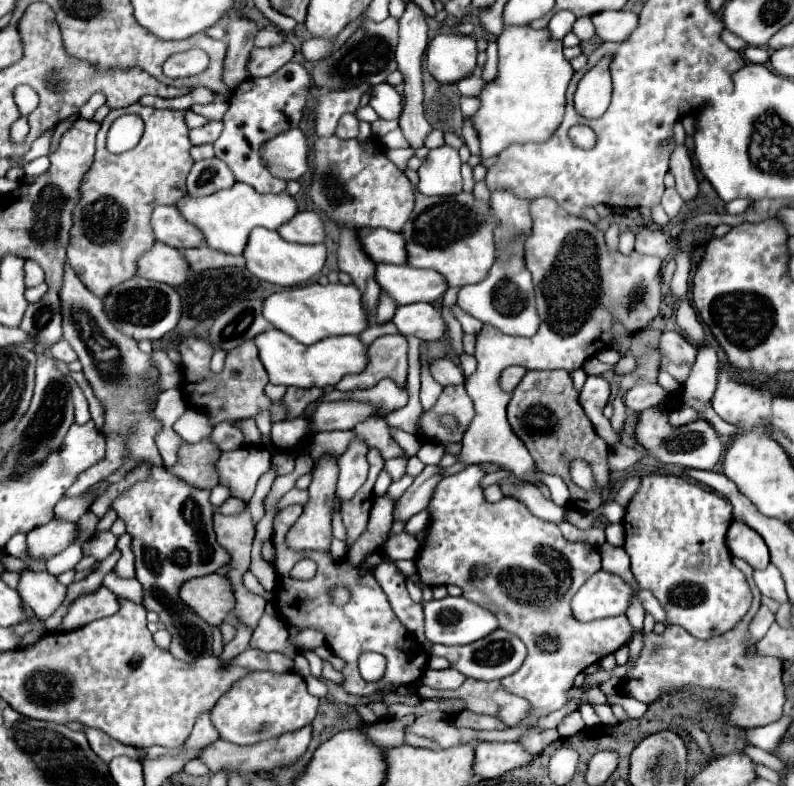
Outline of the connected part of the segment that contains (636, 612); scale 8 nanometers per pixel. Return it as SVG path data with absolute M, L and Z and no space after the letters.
M634 598L628 612L626 612L628 620L630 620L630 626L634 628L634 632L640 632L642 630L642 622L644 622L644 610L640 606L640 602Z

